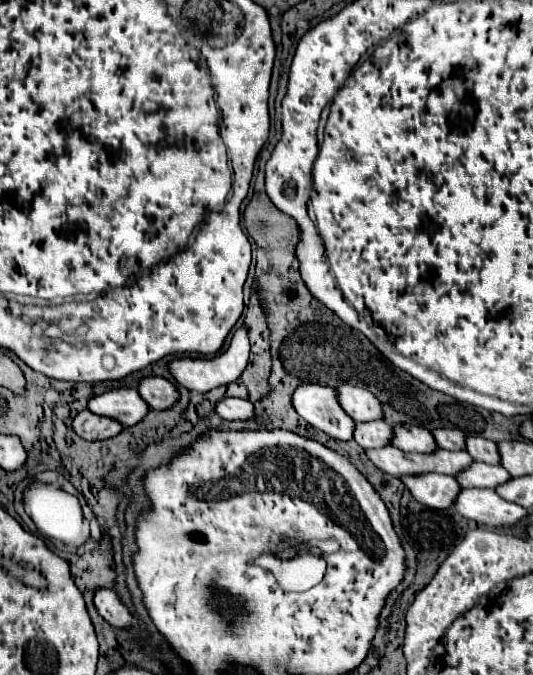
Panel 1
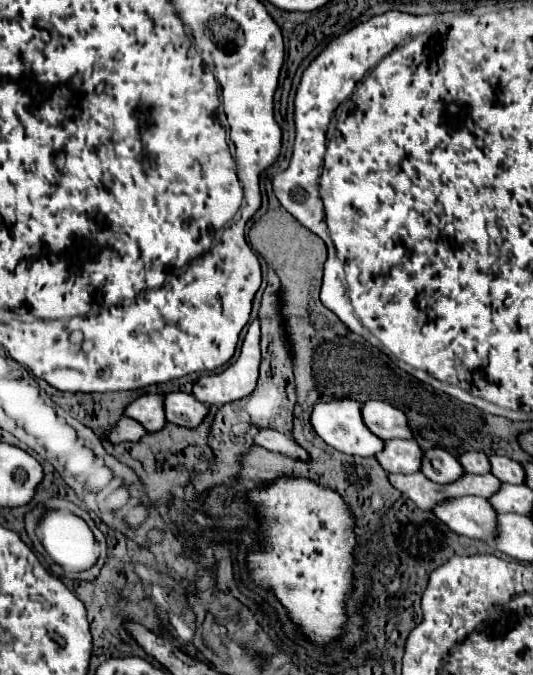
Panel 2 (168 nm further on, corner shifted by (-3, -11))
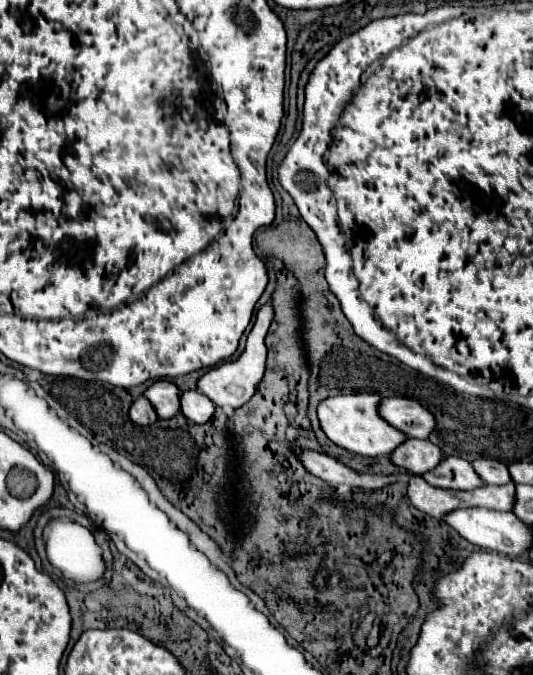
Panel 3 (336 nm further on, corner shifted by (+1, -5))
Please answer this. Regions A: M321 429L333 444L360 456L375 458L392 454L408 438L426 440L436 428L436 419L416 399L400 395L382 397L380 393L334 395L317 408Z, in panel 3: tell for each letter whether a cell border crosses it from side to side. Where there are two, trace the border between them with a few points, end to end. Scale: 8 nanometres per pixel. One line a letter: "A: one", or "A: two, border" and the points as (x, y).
A: two, border (383, 398), (379, 402), (379, 414), (408, 437)

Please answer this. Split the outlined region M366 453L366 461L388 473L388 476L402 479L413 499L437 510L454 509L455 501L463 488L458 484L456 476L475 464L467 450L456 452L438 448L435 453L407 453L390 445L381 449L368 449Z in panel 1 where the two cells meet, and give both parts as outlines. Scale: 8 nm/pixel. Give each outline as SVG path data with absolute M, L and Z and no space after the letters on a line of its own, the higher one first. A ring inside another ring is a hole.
M390 445L381 449L368 449L366 453L366 461L398 479L423 476L424 473L441 473L441 476L456 478L475 464L467 450L456 452L438 448L435 453L407 453Z
M441 473L407 476L402 480L413 499L437 510L454 509L455 501L463 488L456 478L441 476Z

